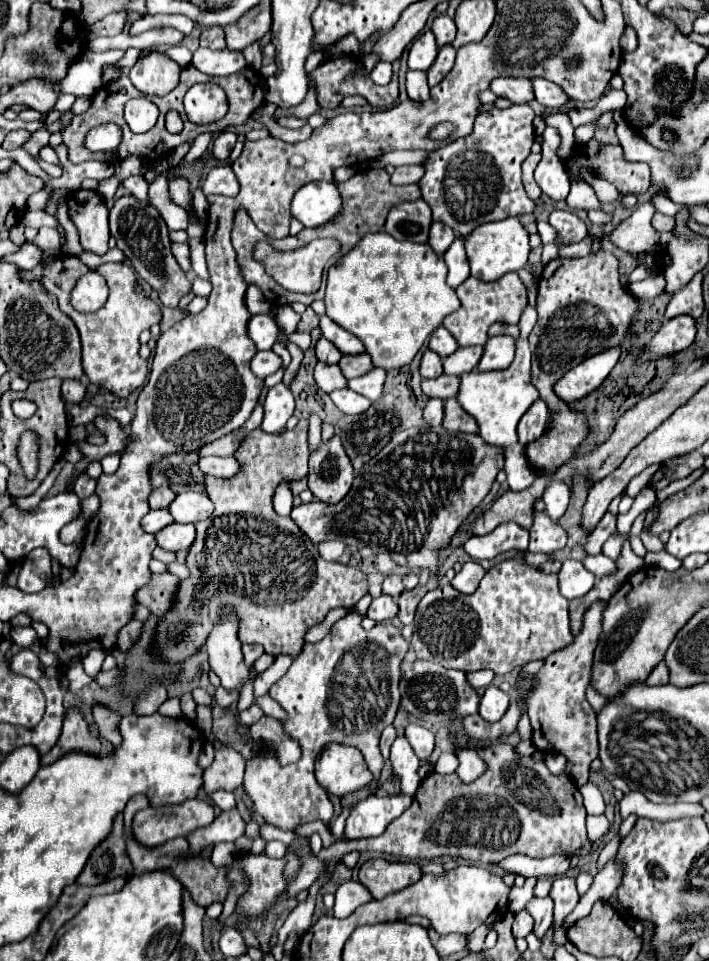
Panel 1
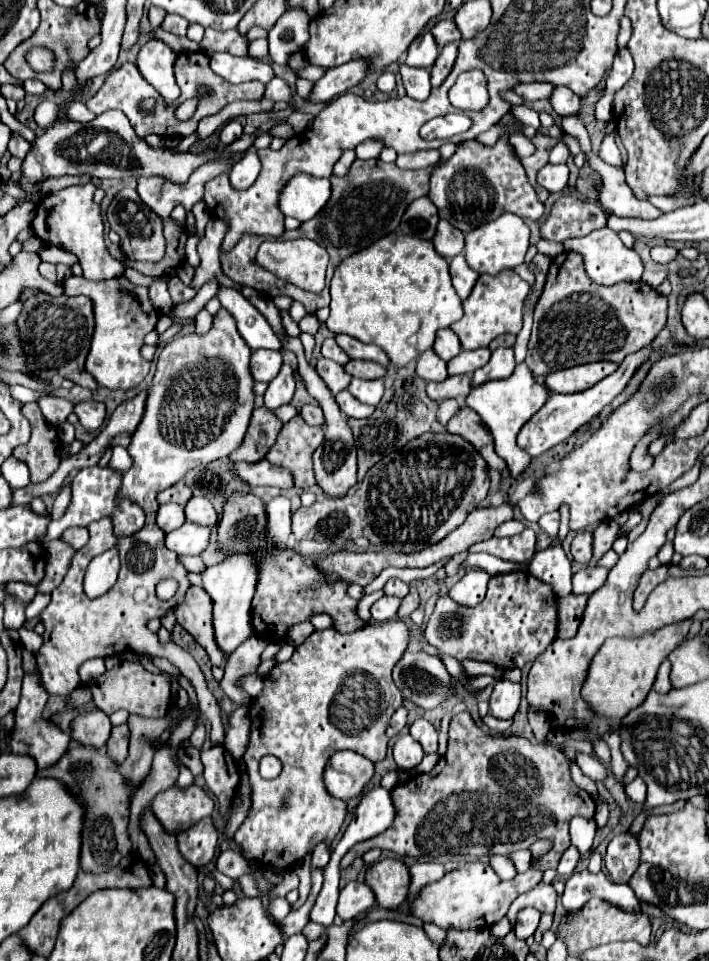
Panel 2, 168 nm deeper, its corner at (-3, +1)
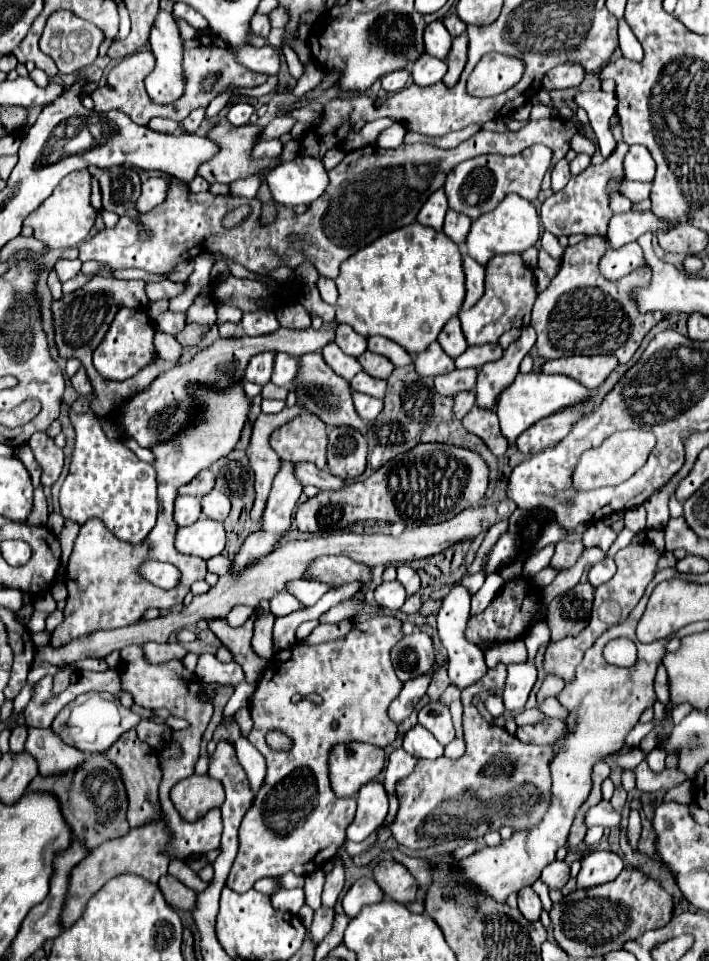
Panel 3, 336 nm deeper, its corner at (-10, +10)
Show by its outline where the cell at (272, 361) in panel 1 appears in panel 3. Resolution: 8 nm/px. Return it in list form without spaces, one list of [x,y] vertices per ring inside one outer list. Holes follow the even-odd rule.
[[[263,352],[263,354],[257,354],[255,358],[251,358],[251,362],[247,366],[247,378],[245,380],[259,384],[259,386],[265,386],[271,378],[273,358],[275,358],[275,352]]]

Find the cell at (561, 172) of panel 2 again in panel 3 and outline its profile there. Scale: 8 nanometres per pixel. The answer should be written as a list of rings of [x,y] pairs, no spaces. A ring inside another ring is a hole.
[[[561,160],[555,164],[553,172],[551,172],[551,190],[553,192],[559,192],[567,186],[571,174],[569,174],[569,162],[567,160]]]

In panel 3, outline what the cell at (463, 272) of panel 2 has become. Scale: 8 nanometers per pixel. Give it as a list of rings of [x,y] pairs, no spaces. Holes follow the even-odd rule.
[[[467,254],[463,256],[463,268],[465,268],[465,300],[461,310],[469,310],[471,306],[475,306],[479,302],[479,298],[483,296],[485,288],[483,288],[483,280],[485,280],[485,268],[475,262],[473,258],[467,258]]]

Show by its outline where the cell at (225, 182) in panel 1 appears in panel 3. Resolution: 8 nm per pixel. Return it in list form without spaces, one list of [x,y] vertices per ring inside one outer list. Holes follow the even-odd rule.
[[[279,138],[273,140],[261,140],[257,142],[257,146],[253,148],[253,156],[255,158],[279,158],[283,152],[283,142]]]

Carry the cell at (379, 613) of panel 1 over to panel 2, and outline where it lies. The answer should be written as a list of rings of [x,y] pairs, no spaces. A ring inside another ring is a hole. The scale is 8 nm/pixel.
[[[382,597],[372,605],[372,619],[376,621],[388,621],[388,619],[396,619],[400,607],[400,599],[398,597]]]

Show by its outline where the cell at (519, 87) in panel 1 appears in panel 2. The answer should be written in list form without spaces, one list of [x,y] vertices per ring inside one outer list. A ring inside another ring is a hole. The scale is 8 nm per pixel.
[[[518,83],[514,87],[514,93],[518,93],[524,101],[532,103],[538,99],[548,99],[552,93],[552,83]]]

